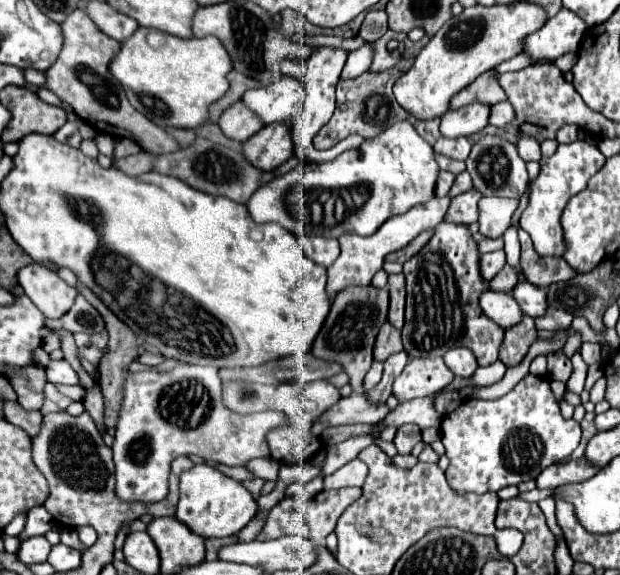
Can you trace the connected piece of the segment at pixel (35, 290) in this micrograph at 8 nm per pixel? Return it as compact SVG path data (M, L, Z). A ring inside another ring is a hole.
M30 265L20 269L18 281L30 301L44 313L48 319L58 319L70 311L78 295L76 287L70 287L58 277L58 273L42 267Z

